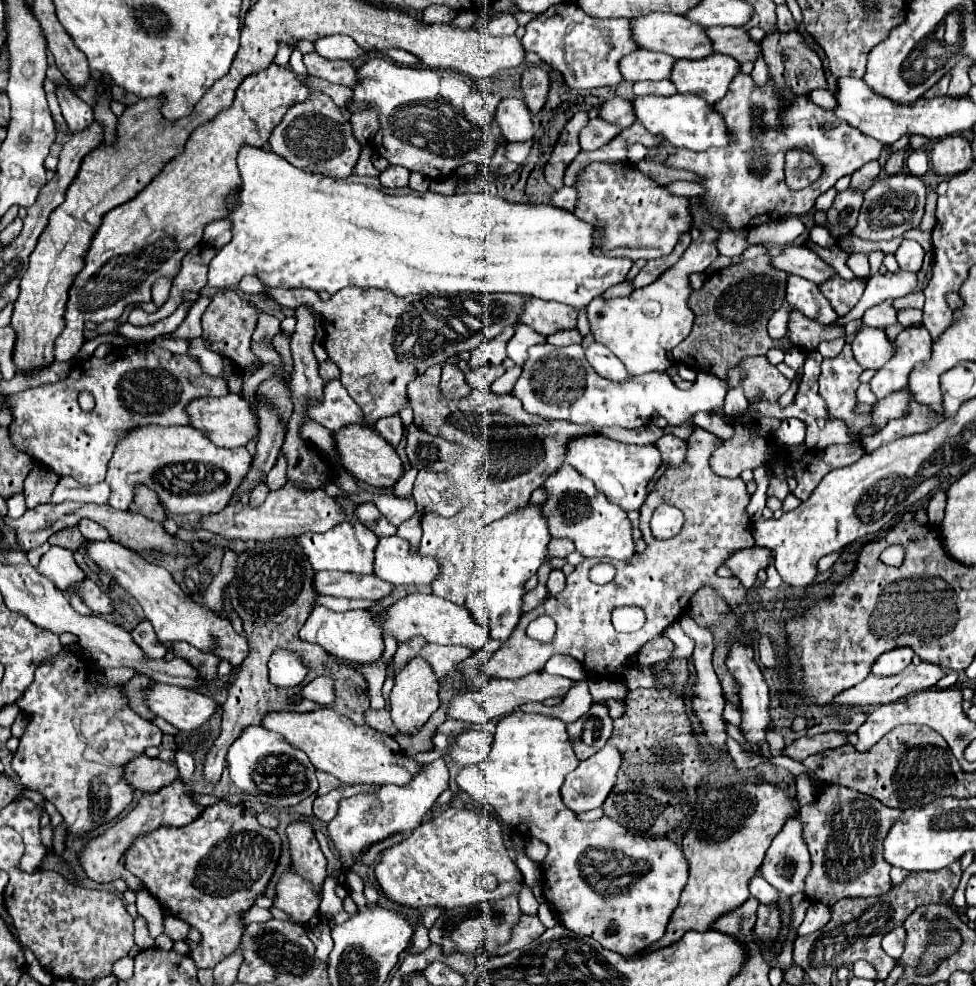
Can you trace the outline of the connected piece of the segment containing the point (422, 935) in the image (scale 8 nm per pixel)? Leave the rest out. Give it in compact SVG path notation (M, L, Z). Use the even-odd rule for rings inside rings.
M418 920L418 928L416 928L416 932L414 932L414 942L412 942L412 954L420 954L424 948L426 948L426 944L430 944L430 940L428 940L428 930L426 928L422 928L422 924L420 924L420 920Z

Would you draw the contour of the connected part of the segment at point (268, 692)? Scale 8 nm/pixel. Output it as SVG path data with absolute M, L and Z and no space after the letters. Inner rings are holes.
M290 538L286 540L266 540L262 544L256 546L256 552L252 552L252 548L248 548L246 552L240 554L238 558L238 572L234 582L228 584L228 600L232 602L234 610L238 612L238 616L244 622L244 634L246 640L250 644L250 654L248 658L242 662L240 672L236 674L236 680L232 682L230 690L228 690L228 698L224 702L224 718L222 718L222 732L220 736L214 740L212 748L208 750L206 762L204 762L204 776L210 782L218 782L220 774L224 770L226 764L226 752L230 748L230 744L240 736L240 732L250 726L250 724L260 724L260 716L264 712L272 712L272 710L286 710L286 704L294 704L294 698L302 692L302 688L309 684L315 677L330 676L334 680L334 702L332 702L332 710L334 712L342 712L344 716L348 716L350 720L354 720L356 724L364 724L364 712L370 708L368 700L364 700L364 696L356 696L354 690L356 686L366 684L364 676L358 674L356 670L352 670L350 666L344 666L336 660L332 660L332 656L328 652L324 652L318 644L308 644L308 642L300 642L298 638L298 630L302 628L302 622L306 622L316 592L312 588L312 578L314 578L314 570L308 562L308 558L304 556L302 548L296 546ZM274 650L290 650L300 654L304 666L306 660L318 658L320 660L319 669L310 669L310 680L308 676L304 678L304 682L300 682L298 686L292 688L278 688L270 682L268 678L268 660L270 654Z

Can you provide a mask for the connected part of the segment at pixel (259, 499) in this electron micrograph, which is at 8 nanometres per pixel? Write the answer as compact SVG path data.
M258 484L254 490L252 490L252 494L250 494L250 506L260 506L264 500L266 500L266 496L268 496L268 486L266 484Z

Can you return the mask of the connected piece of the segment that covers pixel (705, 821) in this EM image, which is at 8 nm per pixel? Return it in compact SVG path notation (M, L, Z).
M740 782L710 792L694 810L692 828L682 842L684 856L690 864L690 878L682 890L680 904L670 916L666 934L646 950L652 952L654 948L668 946L688 930L707 931L722 914L742 906L750 896L748 880L758 872L768 846L782 830L786 818L796 812L796 800L786 798L786 794L772 784Z

